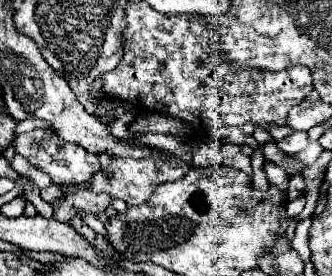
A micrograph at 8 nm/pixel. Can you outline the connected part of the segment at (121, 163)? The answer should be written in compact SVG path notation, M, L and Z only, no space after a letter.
M112 156L112 166L110 166L110 170L112 170L112 178L108 180L106 178L106 174L100 170L100 174L94 174L92 176L92 180L88 182L88 186L94 190L94 192L108 192L110 196L114 196L114 198L120 198L120 200L124 200L128 206L140 206L140 204L144 204L146 200L148 200L148 196L150 196L150 192L158 186L158 184L162 184L162 182L172 182L172 180L176 180L176 178L180 178L180 176L184 176L186 172L188 172L188 164L178 164L180 160L176 160L176 158L172 158L170 162L164 162L162 158L154 158L154 156L150 156L150 158L140 158L140 160L134 160L134 158L116 158L116 156Z

